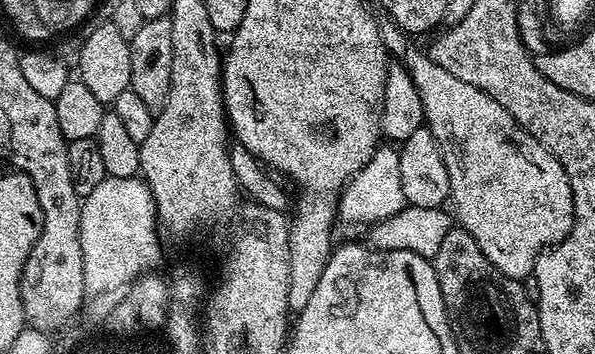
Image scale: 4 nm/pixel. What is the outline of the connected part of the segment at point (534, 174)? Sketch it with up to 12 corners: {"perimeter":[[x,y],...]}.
{"perimeter":[[394,21],[450,173],[498,273],[532,274],[573,229],[567,171],[487,91]]}

